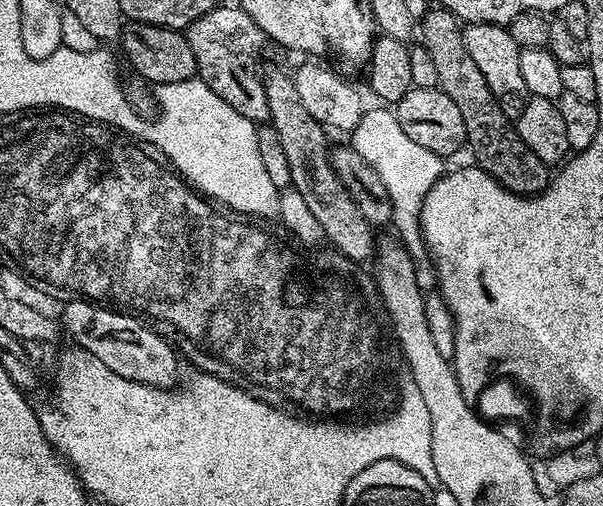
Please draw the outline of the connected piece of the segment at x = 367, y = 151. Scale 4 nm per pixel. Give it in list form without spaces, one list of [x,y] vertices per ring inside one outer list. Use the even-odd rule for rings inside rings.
[[[384,106],[376,107],[380,108],[372,109],[371,107],[365,111],[358,126],[350,134],[350,143],[352,148],[358,151],[358,154],[369,163],[370,168],[382,178],[382,184],[391,198],[391,227],[400,234],[400,236],[398,235],[399,241],[413,259],[422,260],[427,257],[427,248],[424,245],[424,236],[420,232],[421,206],[425,200],[425,194],[429,192],[437,178],[443,175],[444,166],[442,164],[444,164],[444,160],[443,157],[434,154],[432,150],[428,150],[426,146],[411,141],[406,132],[402,130],[402,126],[398,125],[396,115],[391,109]]]

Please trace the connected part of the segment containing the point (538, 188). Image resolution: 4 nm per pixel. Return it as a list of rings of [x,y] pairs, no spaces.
[[[429,7],[419,21],[418,36],[424,39],[421,40],[423,48],[430,50],[430,58],[438,70],[440,91],[454,98],[454,106],[458,106],[462,122],[466,122],[466,144],[476,155],[475,163],[490,173],[503,188],[520,196],[535,196],[537,192],[543,192],[550,183],[549,165],[543,164],[538,154],[522,142],[514,121],[506,118],[506,114],[502,114],[502,106],[493,100],[490,86],[486,86],[486,78],[482,78],[482,70],[478,70],[474,58],[470,58],[466,50],[461,21],[444,8]]]

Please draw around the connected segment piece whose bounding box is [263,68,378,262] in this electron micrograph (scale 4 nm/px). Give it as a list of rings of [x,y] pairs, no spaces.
[[[272,68],[263,73],[264,89],[266,90],[266,106],[268,120],[278,130],[278,138],[282,142],[282,150],[286,153],[286,162],[290,166],[291,187],[295,188],[306,206],[310,206],[314,218],[318,218],[318,226],[322,226],[324,240],[335,251],[347,260],[371,261],[378,240],[372,237],[373,225],[362,214],[362,210],[354,202],[354,198],[342,186],[334,166],[330,162],[329,133],[323,124],[320,124],[302,106],[300,95],[294,87],[291,75],[280,68]]]

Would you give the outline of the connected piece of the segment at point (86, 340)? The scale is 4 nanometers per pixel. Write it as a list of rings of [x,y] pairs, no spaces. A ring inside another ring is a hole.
[[[72,298],[69,301],[58,320],[63,331],[64,328],[68,331],[75,347],[94,354],[94,358],[98,358],[102,366],[106,366],[114,374],[122,374],[122,378],[130,382],[142,382],[151,388],[171,388],[177,383],[177,349],[169,341],[168,345],[163,340],[165,337],[155,327],[129,313],[117,312],[114,308],[94,304],[91,300]]]

